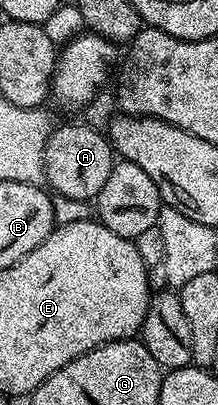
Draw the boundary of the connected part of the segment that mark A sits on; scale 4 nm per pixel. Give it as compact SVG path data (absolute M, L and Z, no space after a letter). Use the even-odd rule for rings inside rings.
M63 124L52 131L43 151L43 175L52 193L70 200L94 201L113 163L110 139L87 124ZM112 156L112 157L111 157Z

